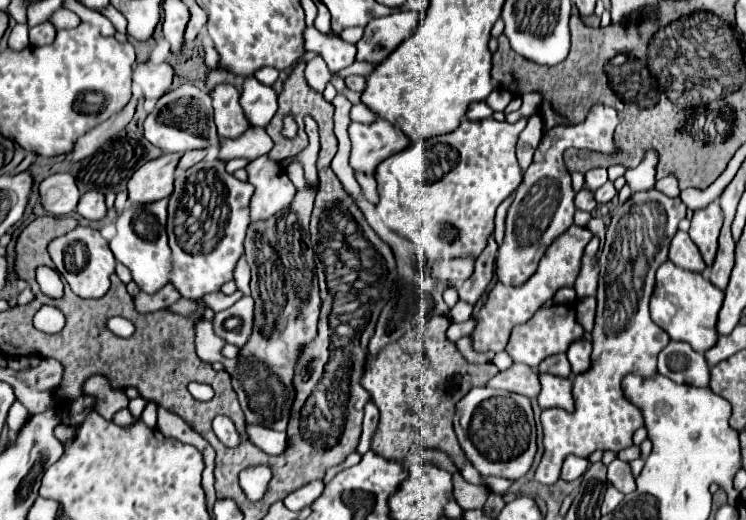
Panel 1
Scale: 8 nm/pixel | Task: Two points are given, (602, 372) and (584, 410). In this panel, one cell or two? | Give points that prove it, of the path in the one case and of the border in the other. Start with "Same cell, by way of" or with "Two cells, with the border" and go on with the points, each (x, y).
Same cell, by way of (601, 409)

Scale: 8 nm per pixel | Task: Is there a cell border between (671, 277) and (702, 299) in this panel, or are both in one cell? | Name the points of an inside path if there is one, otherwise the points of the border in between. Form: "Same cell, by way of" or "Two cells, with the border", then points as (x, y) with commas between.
Same cell, by way of (684, 288)

